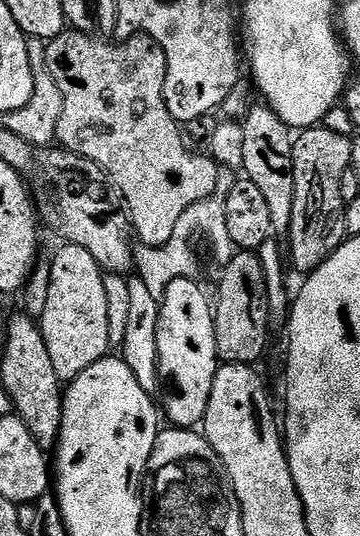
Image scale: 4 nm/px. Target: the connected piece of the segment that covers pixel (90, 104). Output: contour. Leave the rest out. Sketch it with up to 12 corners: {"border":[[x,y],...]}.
{"border":[[64,30],[55,139],[165,246],[221,168],[183,141],[152,36]]}

